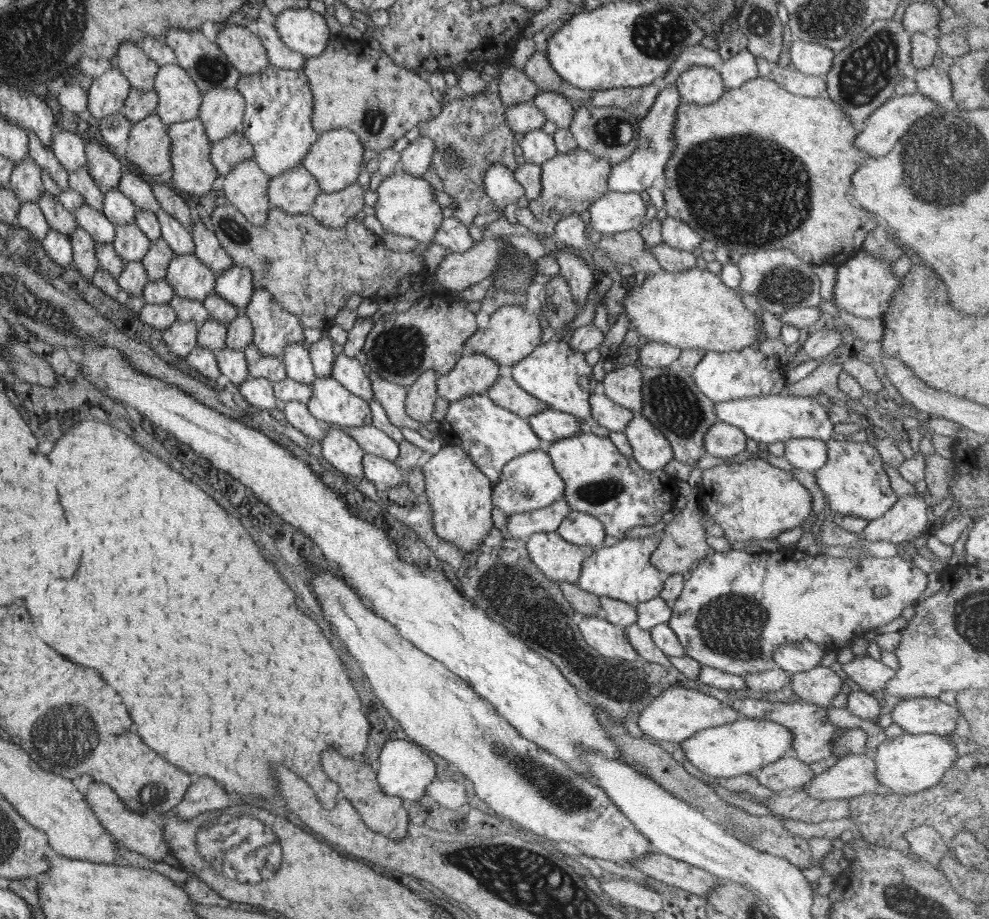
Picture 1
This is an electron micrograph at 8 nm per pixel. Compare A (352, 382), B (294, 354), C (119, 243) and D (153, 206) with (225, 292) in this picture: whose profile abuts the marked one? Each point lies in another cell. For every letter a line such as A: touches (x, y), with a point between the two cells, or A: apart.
A: apart
B: apart
C: apart
D: apart

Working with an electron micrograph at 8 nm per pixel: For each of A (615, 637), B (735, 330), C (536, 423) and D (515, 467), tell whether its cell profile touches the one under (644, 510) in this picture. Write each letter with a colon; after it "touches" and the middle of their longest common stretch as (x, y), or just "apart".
A: apart
B: apart
C: touches (561, 438)
D: touches (556, 471)

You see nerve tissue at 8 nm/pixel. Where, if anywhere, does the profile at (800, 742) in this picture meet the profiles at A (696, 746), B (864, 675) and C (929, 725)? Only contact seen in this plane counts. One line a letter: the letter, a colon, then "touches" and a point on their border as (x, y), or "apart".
A: touches (777, 723)
B: apart
C: apart

